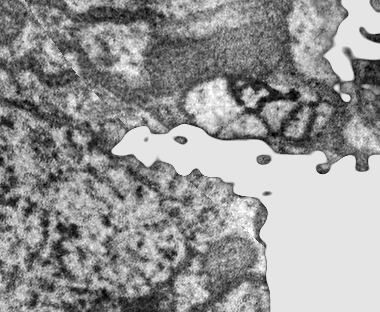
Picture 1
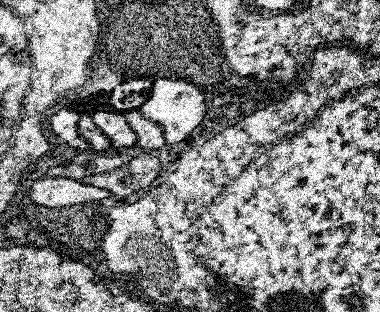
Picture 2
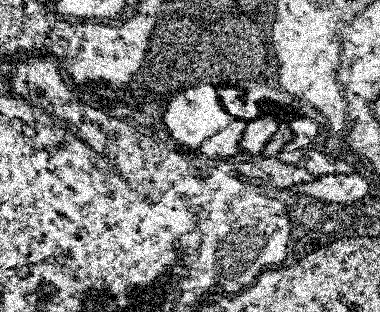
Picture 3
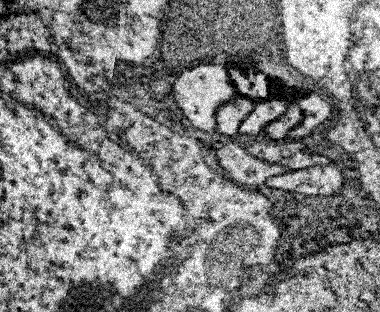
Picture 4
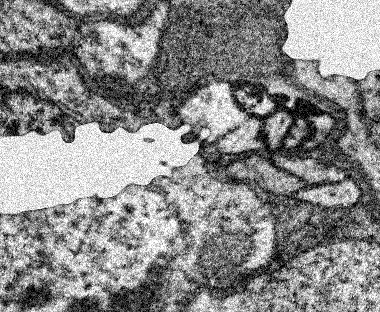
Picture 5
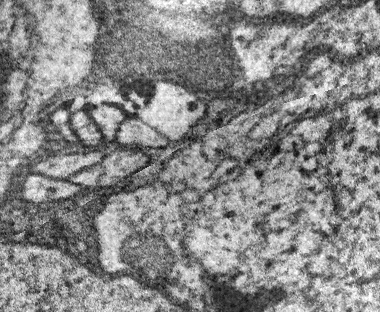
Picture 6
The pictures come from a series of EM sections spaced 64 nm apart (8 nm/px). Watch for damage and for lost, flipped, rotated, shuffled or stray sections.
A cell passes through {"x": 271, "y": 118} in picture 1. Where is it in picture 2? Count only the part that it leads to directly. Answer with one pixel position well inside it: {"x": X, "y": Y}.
{"x": 114, "y": 124}

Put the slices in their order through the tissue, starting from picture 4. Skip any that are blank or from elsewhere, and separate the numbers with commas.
4, 2, 3, 5, 6, 1

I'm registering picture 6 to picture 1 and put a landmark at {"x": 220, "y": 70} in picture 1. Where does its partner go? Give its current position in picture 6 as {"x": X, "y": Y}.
{"x": 160, "y": 77}

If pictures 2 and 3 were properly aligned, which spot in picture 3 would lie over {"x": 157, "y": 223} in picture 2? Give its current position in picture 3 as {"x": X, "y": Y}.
{"x": 235, "y": 217}

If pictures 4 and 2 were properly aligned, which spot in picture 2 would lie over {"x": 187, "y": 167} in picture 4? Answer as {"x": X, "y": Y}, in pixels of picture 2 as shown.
{"x": 194, "y": 178}

